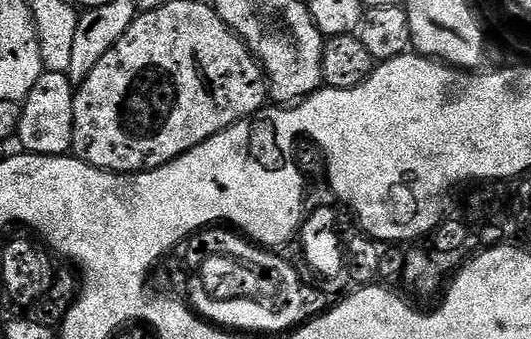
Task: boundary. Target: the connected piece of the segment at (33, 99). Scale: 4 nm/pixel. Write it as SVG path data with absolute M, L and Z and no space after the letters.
M43 70L28 97L21 102L22 116L16 139L22 142L23 152L31 155L64 155L73 148L75 90L75 84L71 83L67 72Z

